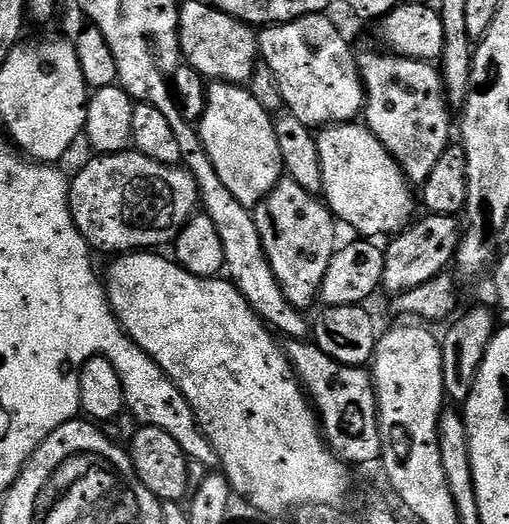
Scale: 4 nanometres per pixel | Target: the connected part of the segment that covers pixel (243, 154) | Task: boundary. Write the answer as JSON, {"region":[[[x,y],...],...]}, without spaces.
{"region":[[[212,82],[207,88],[207,104],[197,124],[197,134],[203,143],[203,152],[209,157],[217,177],[221,177],[221,185],[225,185],[229,193],[233,193],[242,207],[254,209],[279,184],[280,179],[284,178],[283,158],[281,149],[277,149],[272,116],[261,109],[261,105],[257,105],[246,86]]]}

